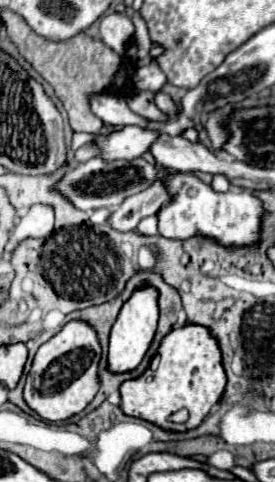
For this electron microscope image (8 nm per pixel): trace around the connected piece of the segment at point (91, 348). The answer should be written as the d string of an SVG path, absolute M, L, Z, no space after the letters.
M83 321L67 323L55 337L43 343L33 359L33 367L27 375L23 399L31 411L49 423L67 421L79 415L95 397L99 389L97 365L101 359L101 345L95 331Z

